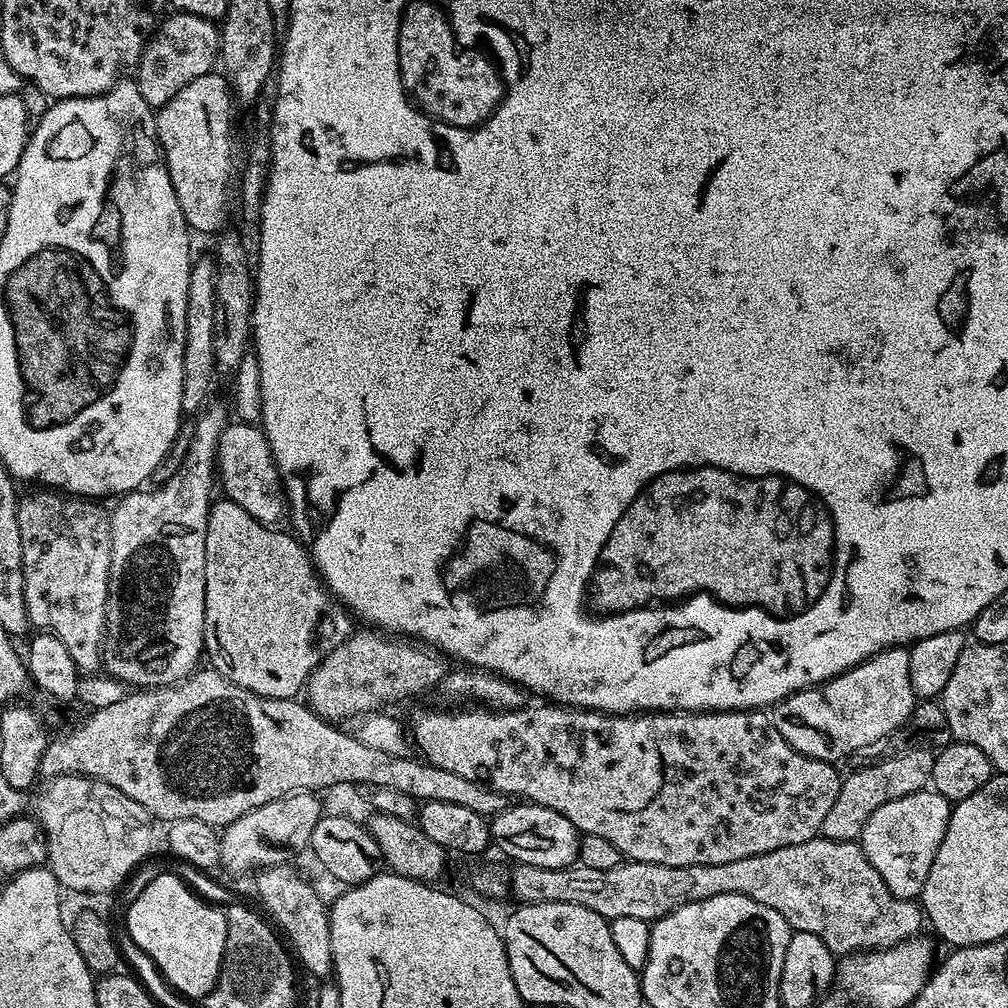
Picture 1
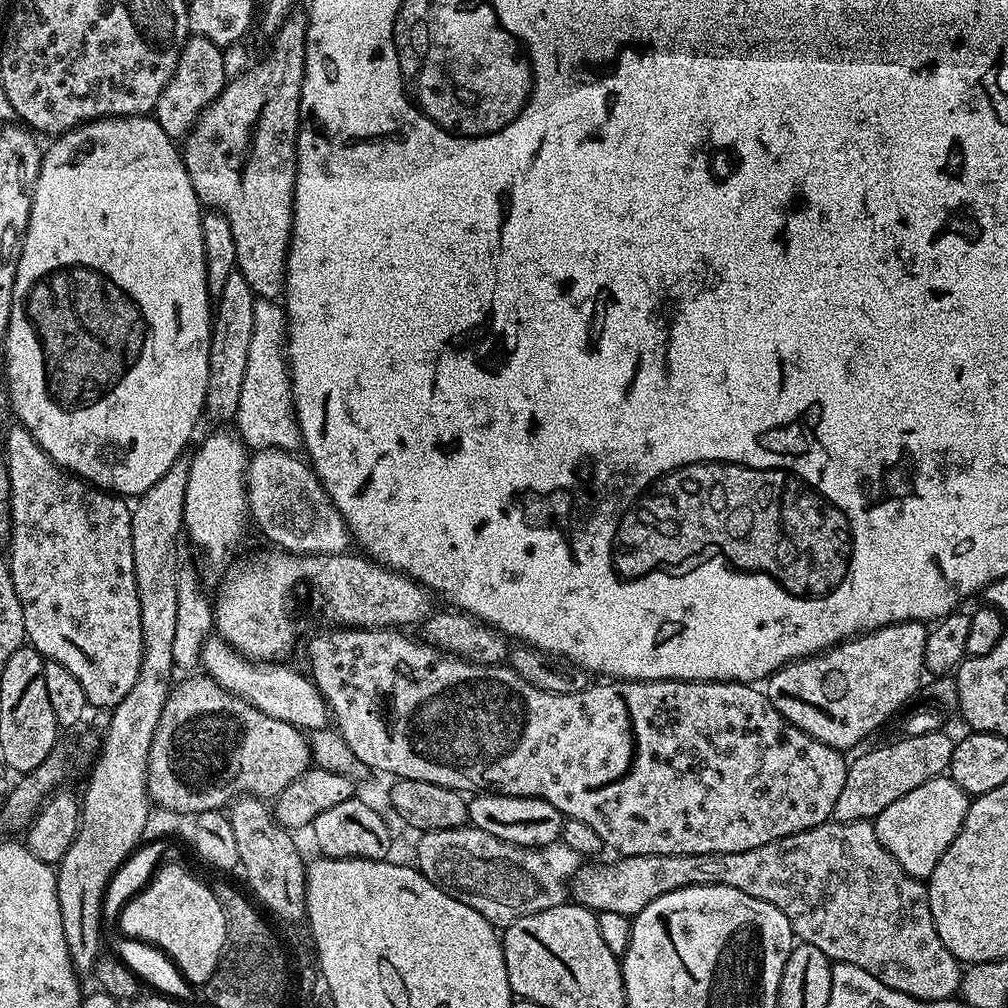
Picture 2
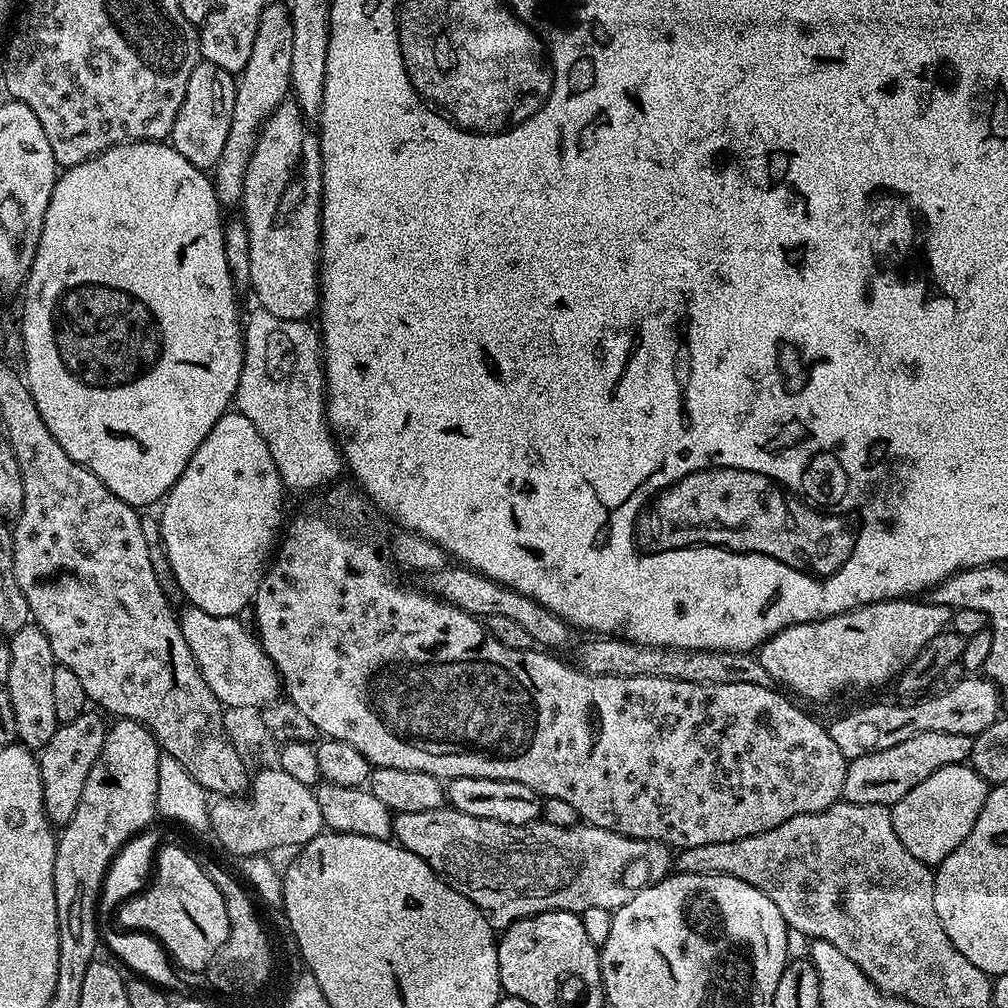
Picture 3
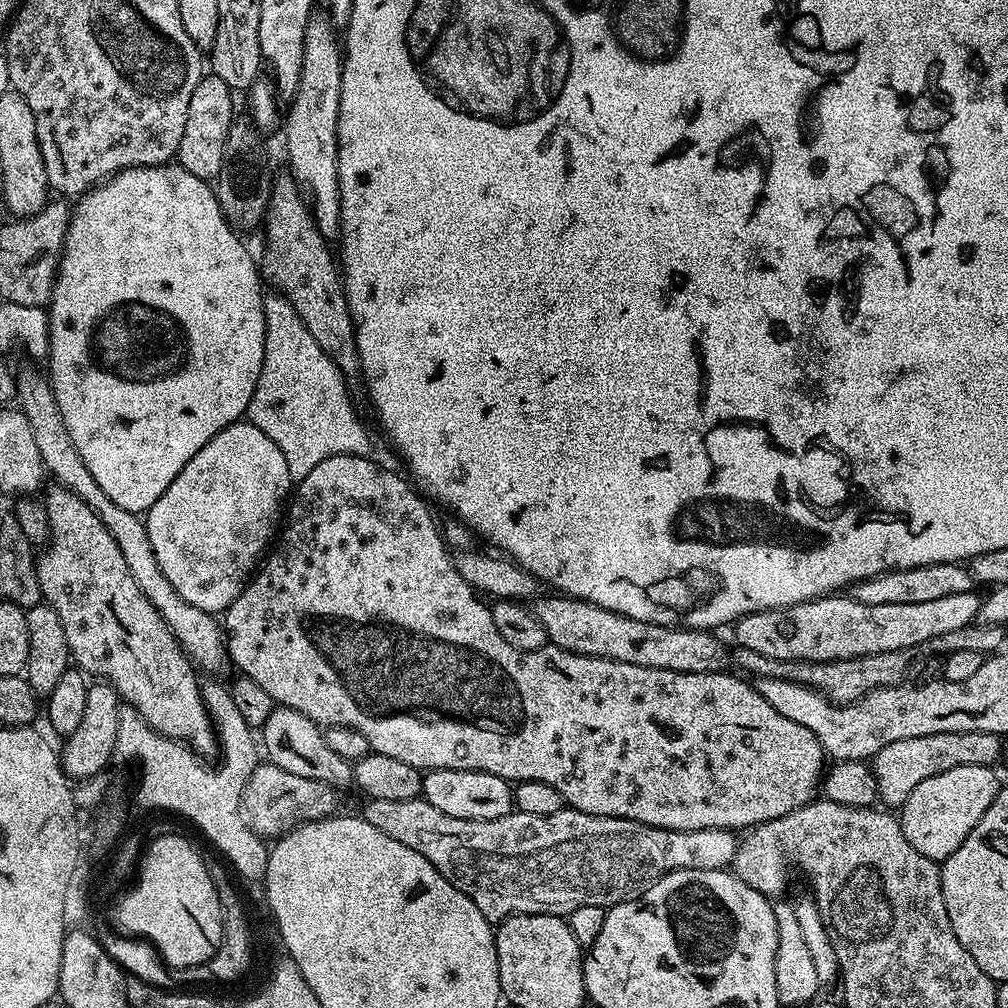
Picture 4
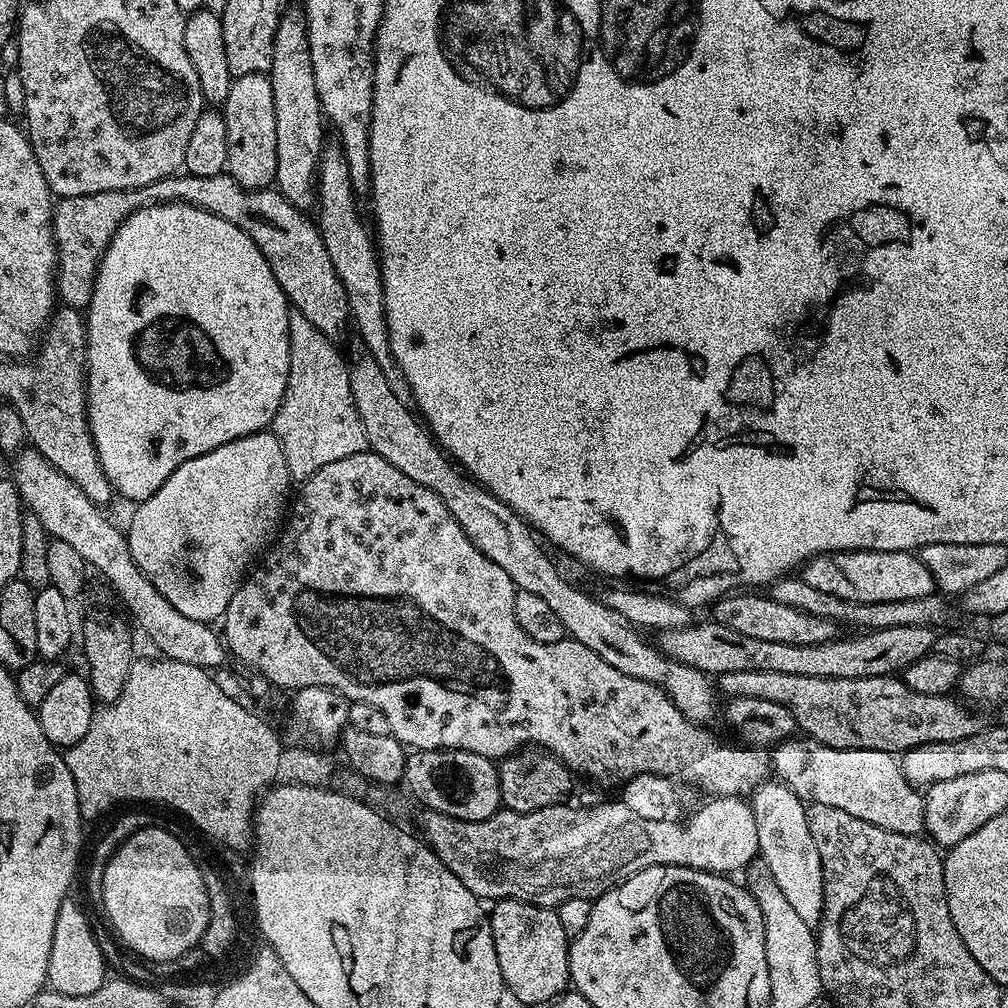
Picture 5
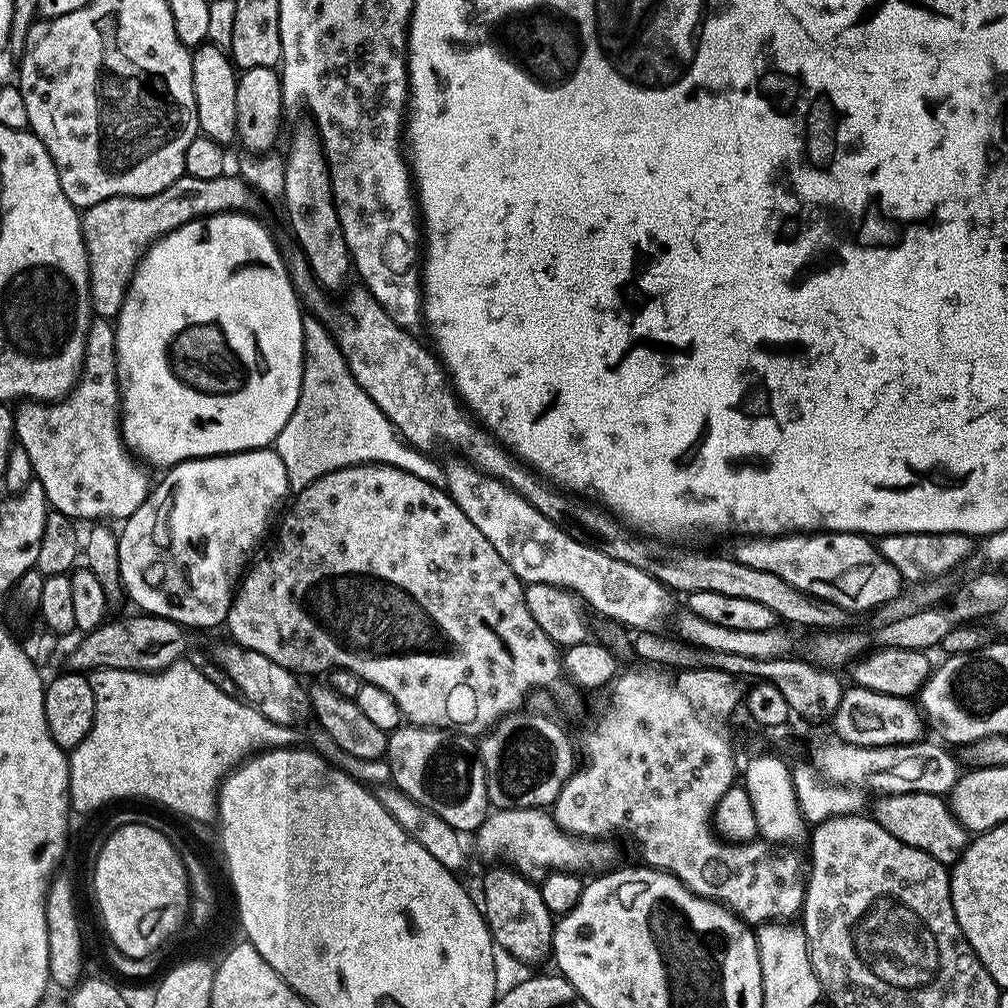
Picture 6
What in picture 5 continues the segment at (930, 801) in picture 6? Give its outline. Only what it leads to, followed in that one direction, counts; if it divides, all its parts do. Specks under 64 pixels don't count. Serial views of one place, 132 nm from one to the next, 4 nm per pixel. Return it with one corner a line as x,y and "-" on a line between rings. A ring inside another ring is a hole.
369,354
361,355
356,361
351,361
348,377
354,404
368,439
368,448
386,458
386,462
390,462
398,470
402,470
402,474
406,474
408,478
414,478
414,482
434,490
446,502
446,506
454,514
464,533
478,546
478,550
482,550
492,562
498,562
498,566
502,566
502,570
510,574
519,591
538,594
538,598
542,598
542,602
546,602
546,606
550,606
554,614
558,614
558,620
562,622
565,633
571,639
594,650
594,654
610,662
614,670
622,670
622,674
630,678
642,678
644,682
657,684
688,720
701,726
707,725
707,720
716,712
717,696
713,681
712,684
708,681
711,680
709,673
671,660
655,643
647,644
640,637
641,629
622,614
618,614
617,610
604,606
595,595
587,596
582,589
575,588
556,569
555,562
540,549
532,534
533,529
524,517
502,503
475,479
463,480
448,462
449,457
444,448
418,419
417,413
405,401
394,396
378,362
-
789,738
775,745
776,772
783,783
805,802
834,806
890,830
894,834
920,836
924,827
924,796
902,774
900,761
891,752
865,748
835,748
811,738

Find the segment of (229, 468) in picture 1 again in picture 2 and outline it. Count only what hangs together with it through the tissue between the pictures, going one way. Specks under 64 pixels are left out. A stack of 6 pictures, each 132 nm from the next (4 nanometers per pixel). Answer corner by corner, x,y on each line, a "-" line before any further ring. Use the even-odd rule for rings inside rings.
279,448
257,449
249,457
245,467
249,515
273,547
296,555
343,555
352,544
348,524
315,471
301,460

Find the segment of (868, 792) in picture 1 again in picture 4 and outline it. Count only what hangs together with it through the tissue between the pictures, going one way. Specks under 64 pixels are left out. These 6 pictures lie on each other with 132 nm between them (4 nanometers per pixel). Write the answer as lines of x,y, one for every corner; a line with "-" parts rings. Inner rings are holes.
970,730
969,732
943,732
942,734
922,734
922,738
902,738
898,742
890,742
890,746
882,746
882,750
878,750
876,756
871,757
870,767
874,778
876,779
876,791
881,801
885,800
887,807
892,810
899,809
906,802
906,798
910,798
910,794
914,794
914,790
918,786
922,786
922,782
926,782
926,778
934,778
934,774
946,774
946,770
954,770
954,766
986,766
993,767
1000,756
1001,737
996,736
993,732
979,732
978,730

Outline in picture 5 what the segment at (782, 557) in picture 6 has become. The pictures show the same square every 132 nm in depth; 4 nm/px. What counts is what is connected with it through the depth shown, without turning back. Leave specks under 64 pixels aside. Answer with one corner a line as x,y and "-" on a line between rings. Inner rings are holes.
863,548
857,552
822,552
802,568
802,578
822,594
834,594
850,602
899,602
902,599
926,598
937,591
930,570
912,552
875,552

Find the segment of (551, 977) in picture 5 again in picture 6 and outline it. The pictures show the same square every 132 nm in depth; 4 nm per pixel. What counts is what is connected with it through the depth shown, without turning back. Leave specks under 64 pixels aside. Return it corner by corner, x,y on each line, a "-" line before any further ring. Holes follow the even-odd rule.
515,867
492,868
484,876
482,911
497,949
509,952
516,960
532,964
546,957
552,950
554,913
542,902
539,887
527,876
520,875

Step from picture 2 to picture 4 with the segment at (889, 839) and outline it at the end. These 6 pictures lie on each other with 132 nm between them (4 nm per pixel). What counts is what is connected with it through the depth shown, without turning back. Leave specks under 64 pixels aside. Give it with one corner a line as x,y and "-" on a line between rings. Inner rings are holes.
954,766
954,770
946,770
946,774
934,774
934,778
926,778
922,786
906,798
899,809
898,819
902,834
906,834
906,842
918,850
926,858
937,862
947,860
962,842
978,826
978,818
986,814
990,802
999,794
1002,781
996,777
997,769
986,766

